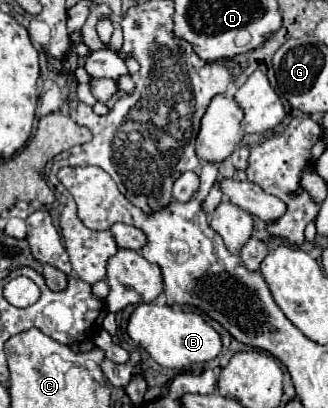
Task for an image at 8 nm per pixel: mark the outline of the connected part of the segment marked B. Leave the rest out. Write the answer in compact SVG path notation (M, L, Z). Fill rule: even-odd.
M141 303L129 317L127 335L141 345L161 367L169 369L183 369L191 363L205 363L219 355L221 351L221 337L219 333L209 327L199 315L185 313L181 309L173 309L167 305L155 303Z

